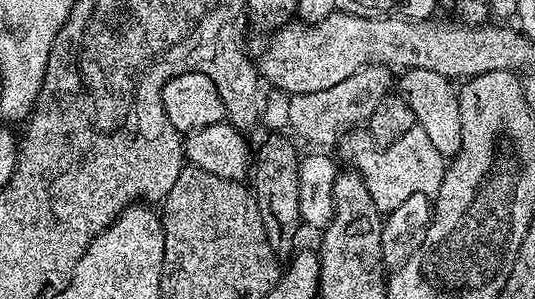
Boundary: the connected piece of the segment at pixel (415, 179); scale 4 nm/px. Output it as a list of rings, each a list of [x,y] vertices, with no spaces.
[[[419,127],[409,129],[400,139],[391,145],[379,147],[371,139],[369,132],[350,131],[337,142],[336,149],[342,152],[346,161],[351,161],[353,172],[362,176],[364,187],[368,187],[368,195],[372,195],[372,203],[376,203],[379,213],[385,215],[396,211],[400,203],[417,193],[433,194],[446,174],[447,158],[436,151],[435,145]]]

